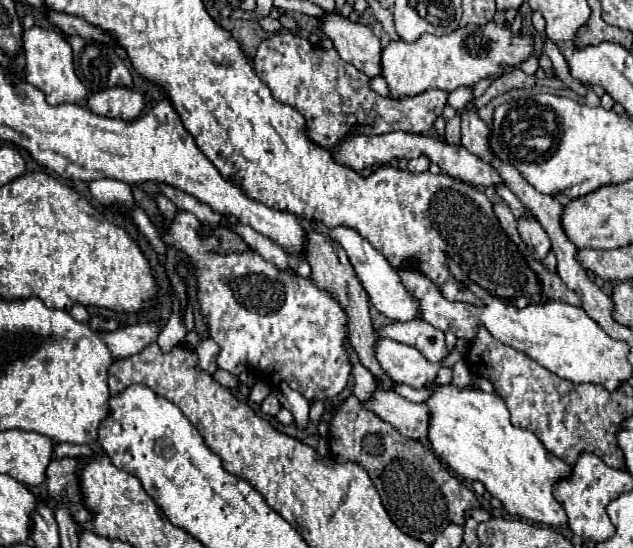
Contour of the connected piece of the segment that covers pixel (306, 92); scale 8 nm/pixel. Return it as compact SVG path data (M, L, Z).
M287 30L265 38L257 48L253 64L275 100L299 110L307 120L309 138L327 150L347 136L373 136L395 130L423 134L431 130L447 102L447 92L443 90L427 90L411 98L383 98L371 90L369 78L349 62L343 62L335 50L313 46Z

